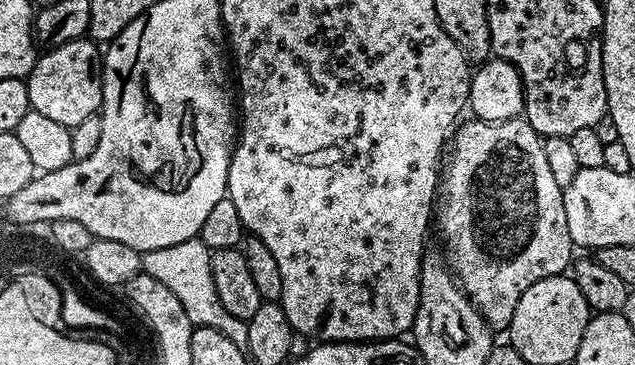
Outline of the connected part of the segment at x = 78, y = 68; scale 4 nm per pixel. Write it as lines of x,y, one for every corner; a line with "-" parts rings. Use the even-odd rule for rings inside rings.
90,39
70,40
54,45
38,57
31,73
25,77
29,102
34,111
54,118
61,126
76,128
85,118
96,115
103,107
103,62
100,49

